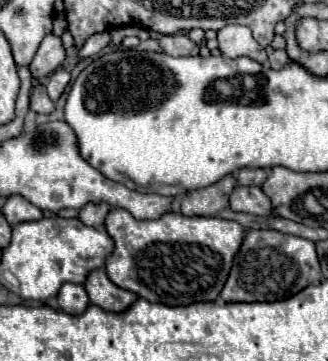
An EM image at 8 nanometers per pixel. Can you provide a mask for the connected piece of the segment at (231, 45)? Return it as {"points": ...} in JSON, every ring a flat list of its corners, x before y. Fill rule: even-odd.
{"points":[[225,25,223,29,219,29,219,49,225,57,251,57,257,63,265,63,267,61,267,53,265,49,253,39,251,29,245,25]]}

